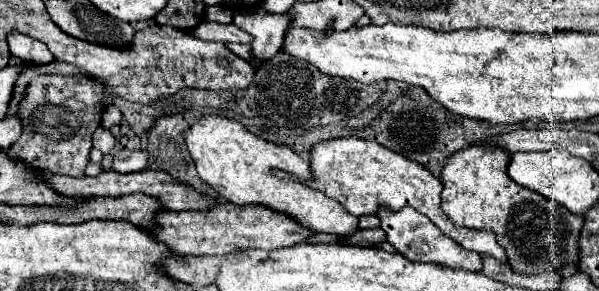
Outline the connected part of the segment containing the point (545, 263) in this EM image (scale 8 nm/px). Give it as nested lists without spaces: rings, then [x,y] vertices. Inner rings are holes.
[[[469,145],[451,157],[447,157],[443,171],[441,171],[441,209],[449,215],[449,219],[455,225],[469,227],[469,229],[493,229],[497,235],[497,243],[507,251],[509,265],[517,273],[543,273],[543,271],[561,271],[567,263],[577,263],[577,237],[583,225],[583,219],[579,215],[569,213],[563,205],[557,205],[549,197],[531,191],[519,183],[515,183],[507,175],[509,165],[509,153],[499,147],[489,145]]]

